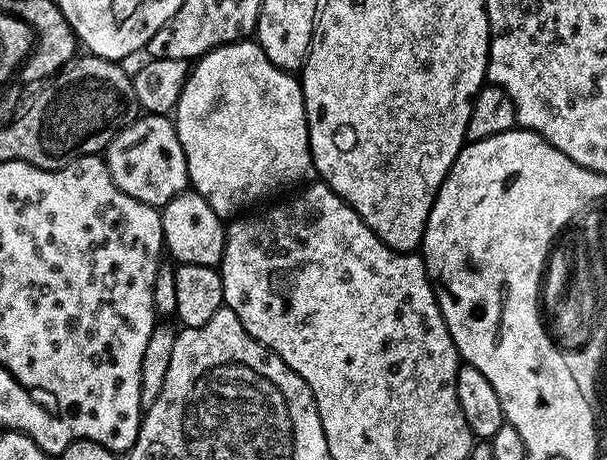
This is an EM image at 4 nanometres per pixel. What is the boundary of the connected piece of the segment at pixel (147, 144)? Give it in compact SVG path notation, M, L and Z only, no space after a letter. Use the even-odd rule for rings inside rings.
M139 116L138 120L121 129L112 139L104 151L104 160L112 175L112 183L116 183L124 195L140 199L140 203L161 207L177 193L187 192L190 176L184 159L184 147L180 147L178 133L169 116Z

